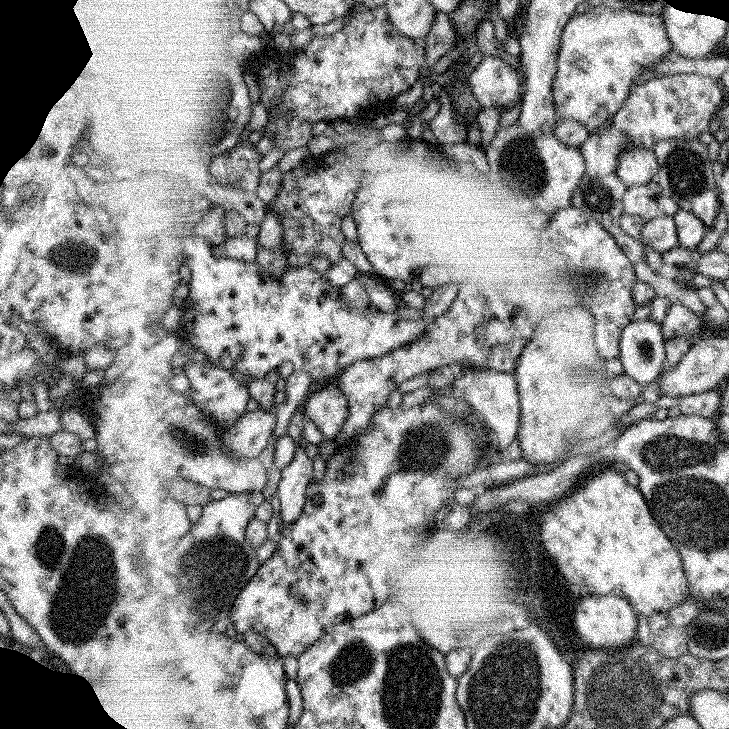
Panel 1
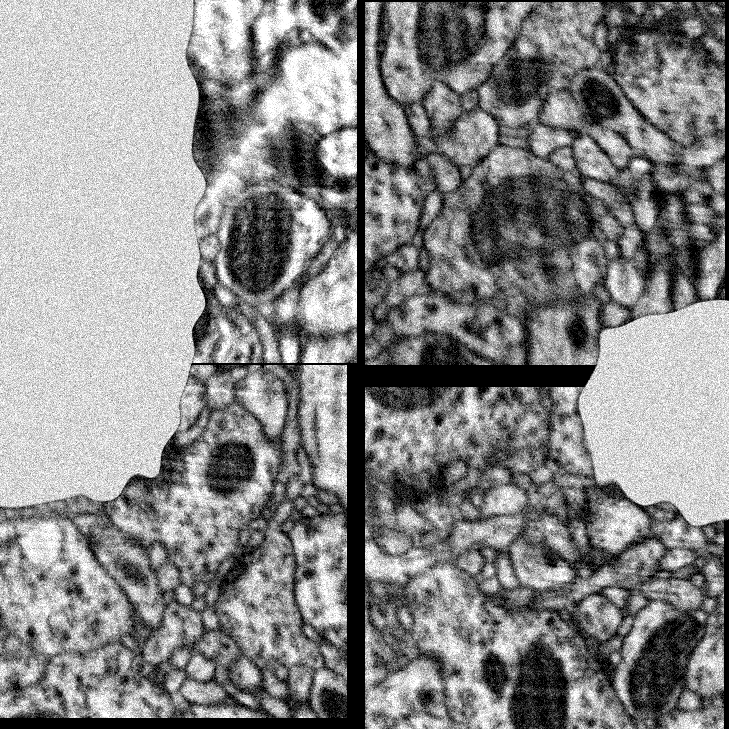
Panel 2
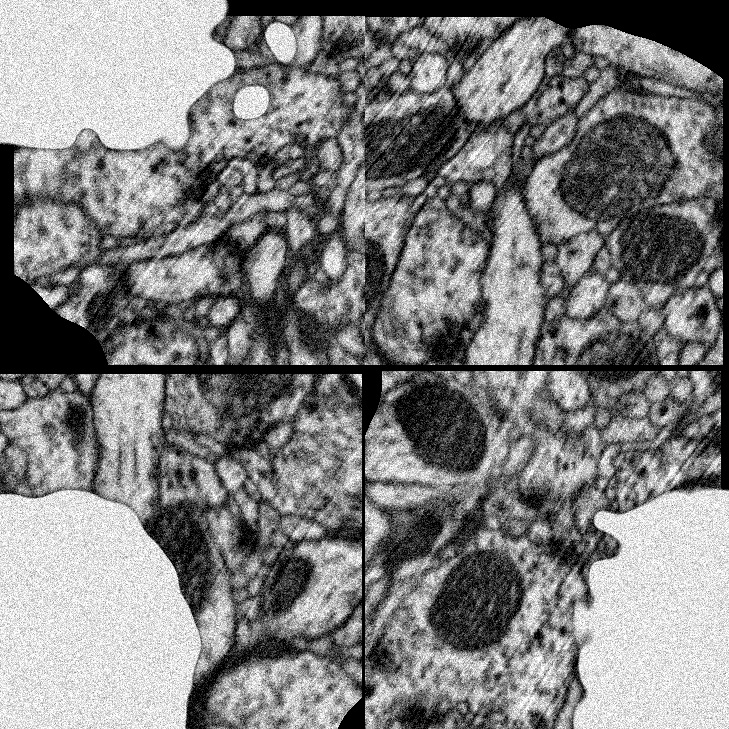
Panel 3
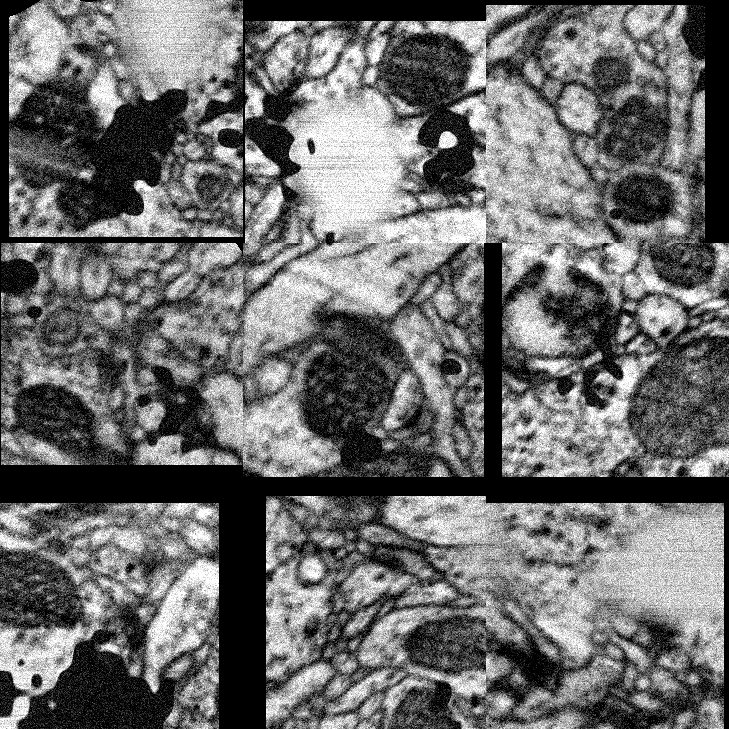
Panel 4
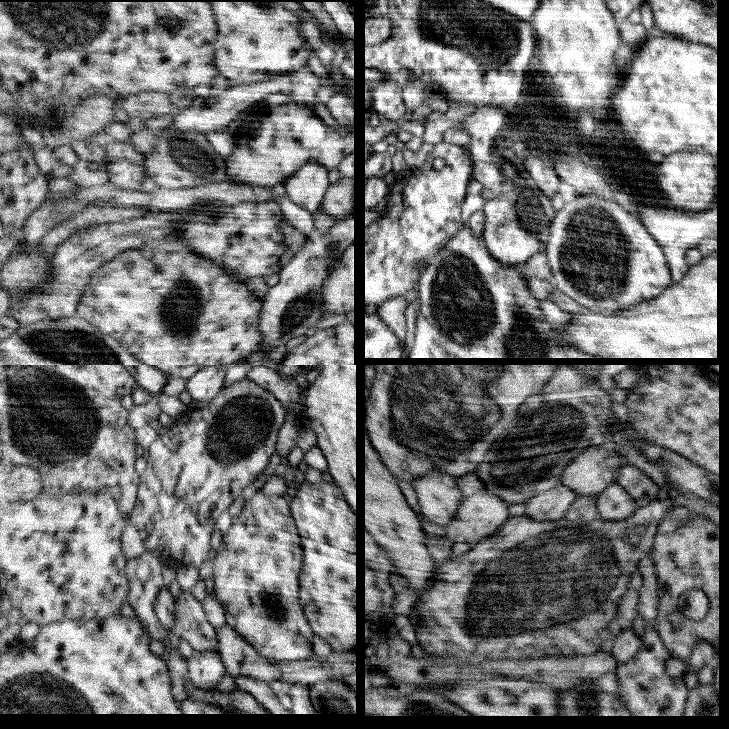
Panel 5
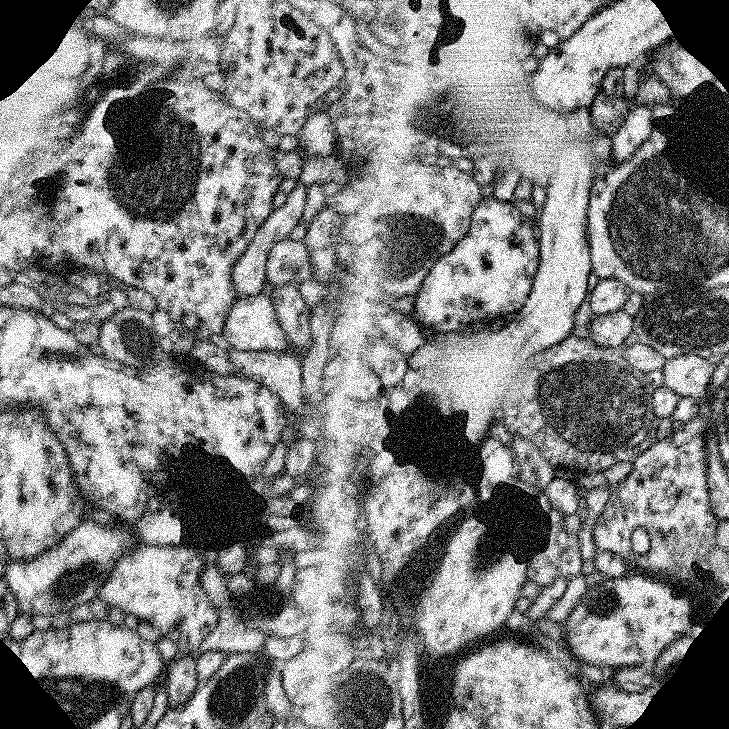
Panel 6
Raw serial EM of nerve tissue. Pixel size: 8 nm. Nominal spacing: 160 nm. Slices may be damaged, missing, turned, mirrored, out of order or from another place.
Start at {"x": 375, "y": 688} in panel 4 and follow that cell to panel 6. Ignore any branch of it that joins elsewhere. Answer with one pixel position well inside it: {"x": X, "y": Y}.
{"x": 610, "y": 296}

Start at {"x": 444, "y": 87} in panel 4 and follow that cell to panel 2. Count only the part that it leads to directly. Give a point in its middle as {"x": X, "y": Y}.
{"x": 257, "y": 606}

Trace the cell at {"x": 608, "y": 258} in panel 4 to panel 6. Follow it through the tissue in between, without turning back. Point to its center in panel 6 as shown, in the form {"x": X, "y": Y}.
{"x": 643, "y": 359}

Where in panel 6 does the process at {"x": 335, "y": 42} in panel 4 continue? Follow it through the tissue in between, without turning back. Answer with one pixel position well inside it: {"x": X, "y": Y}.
{"x": 280, "y": 375}

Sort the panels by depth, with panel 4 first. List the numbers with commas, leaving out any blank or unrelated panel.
4, 3, 6, 5, 2, 1

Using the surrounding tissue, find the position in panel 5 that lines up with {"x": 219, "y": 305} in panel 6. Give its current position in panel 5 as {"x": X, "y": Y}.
{"x": 222, "y": 59}

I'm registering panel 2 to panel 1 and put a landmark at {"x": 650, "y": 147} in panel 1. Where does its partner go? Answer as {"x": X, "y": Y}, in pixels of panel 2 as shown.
{"x": 545, "y": 76}

